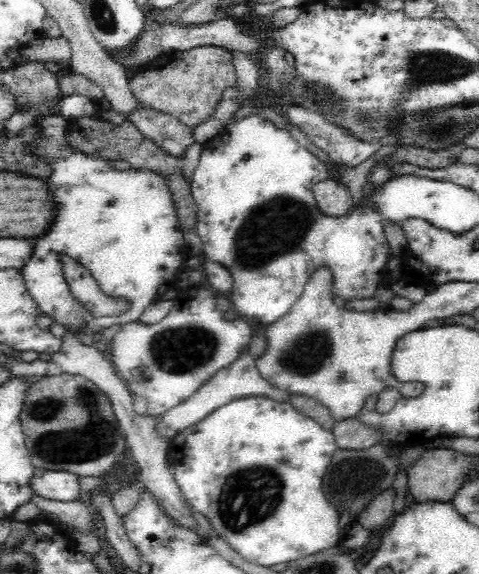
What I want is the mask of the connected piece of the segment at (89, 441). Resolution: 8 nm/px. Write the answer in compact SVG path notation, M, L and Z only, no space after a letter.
M41 375L24 389L19 416L36 472L67 471L99 478L114 470L113 463L127 447L110 399L83 376Z

